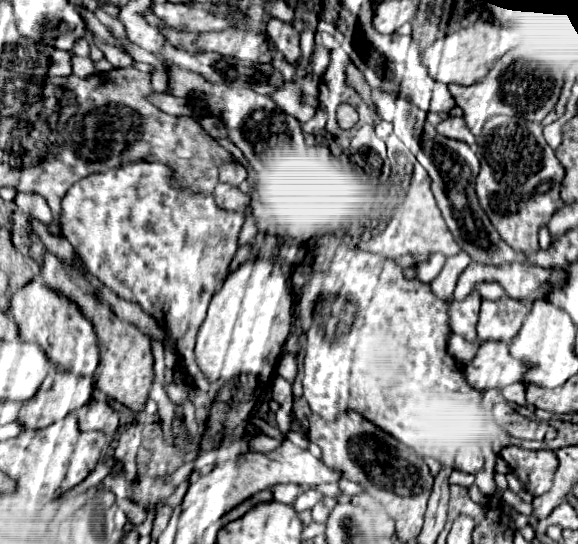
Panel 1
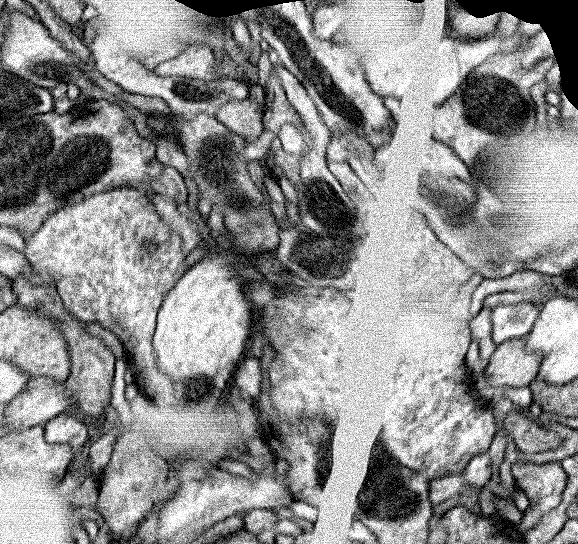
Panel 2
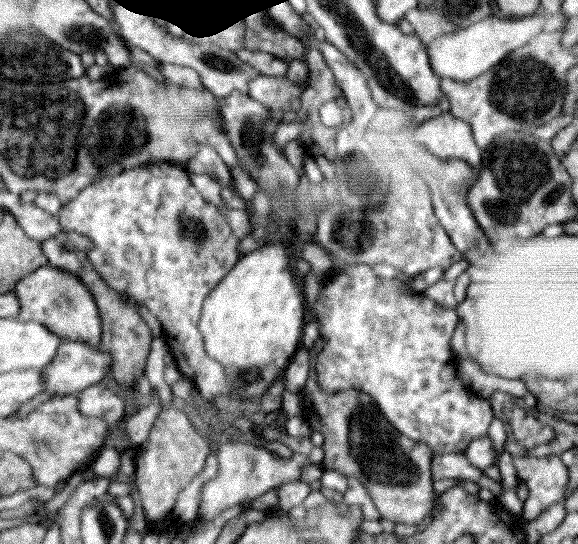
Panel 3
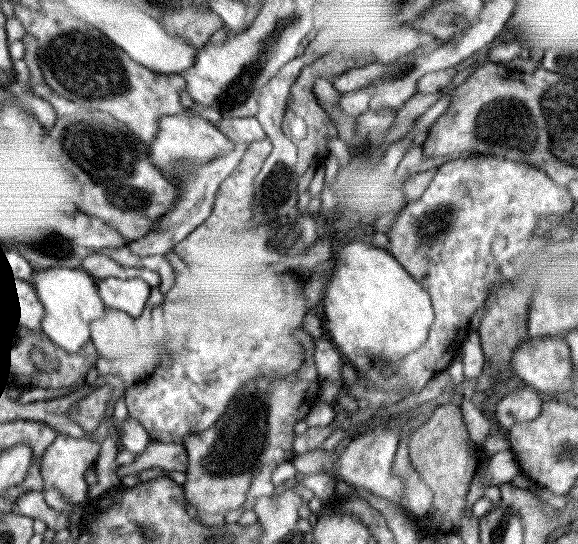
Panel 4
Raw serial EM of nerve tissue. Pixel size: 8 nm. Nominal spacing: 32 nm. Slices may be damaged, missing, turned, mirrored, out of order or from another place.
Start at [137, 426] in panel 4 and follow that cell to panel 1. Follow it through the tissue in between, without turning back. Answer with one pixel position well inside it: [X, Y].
[470, 459]

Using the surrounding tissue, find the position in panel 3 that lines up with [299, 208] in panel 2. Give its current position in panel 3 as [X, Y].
[333, 181]

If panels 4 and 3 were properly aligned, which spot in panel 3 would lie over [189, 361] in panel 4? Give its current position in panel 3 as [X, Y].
[421, 370]

